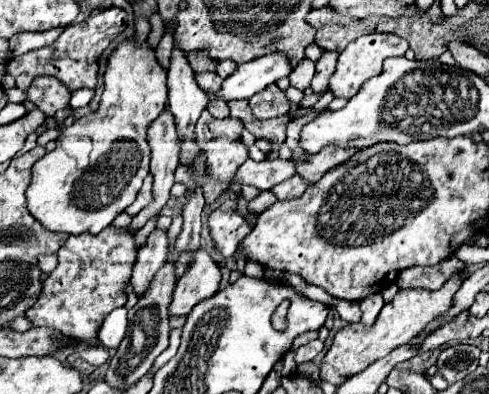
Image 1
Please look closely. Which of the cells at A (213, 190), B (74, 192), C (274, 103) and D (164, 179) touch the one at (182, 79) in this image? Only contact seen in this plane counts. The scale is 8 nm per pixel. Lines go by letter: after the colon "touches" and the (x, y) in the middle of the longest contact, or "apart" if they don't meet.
A: touches (194, 131)
B: touches (166, 85)
C: apart
D: touches (177, 135)

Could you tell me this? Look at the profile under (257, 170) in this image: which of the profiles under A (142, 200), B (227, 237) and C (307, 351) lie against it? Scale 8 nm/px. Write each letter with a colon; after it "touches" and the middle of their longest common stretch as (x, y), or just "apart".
A: apart
B: apart
C: apart

